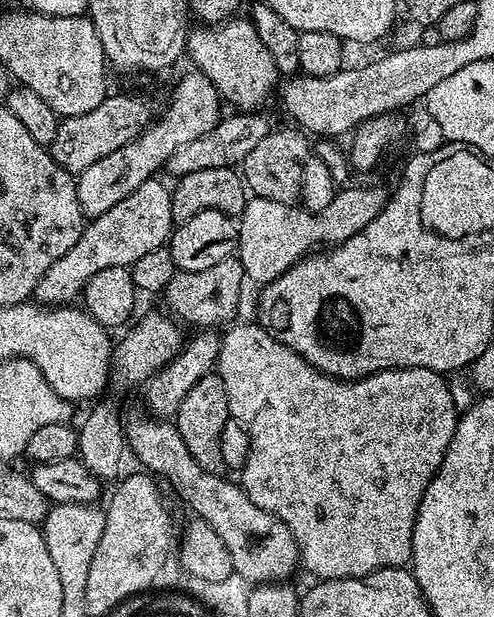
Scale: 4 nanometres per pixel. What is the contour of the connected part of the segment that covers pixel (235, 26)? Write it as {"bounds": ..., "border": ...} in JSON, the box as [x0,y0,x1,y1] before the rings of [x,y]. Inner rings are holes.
{"bounds":[187,17,279,112],"border":[[[234,17],[216,25],[197,25],[190,30],[187,40],[187,59],[192,66],[215,85],[226,104],[234,103],[238,112],[260,112],[269,98],[274,98],[279,87],[279,72],[275,69],[275,61],[271,61],[271,53],[259,41],[259,33],[255,33],[255,25],[248,18]]]}

